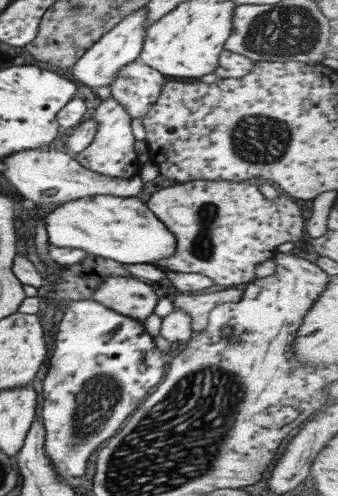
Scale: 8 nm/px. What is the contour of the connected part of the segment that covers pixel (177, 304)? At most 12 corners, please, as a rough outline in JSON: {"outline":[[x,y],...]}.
{"outline":[[237,287],[199,295],[176,295],[172,308],[187,312],[194,333],[205,328],[209,311],[237,302]]}

